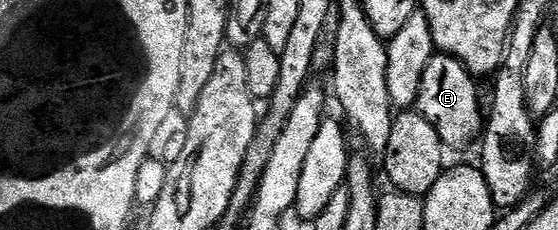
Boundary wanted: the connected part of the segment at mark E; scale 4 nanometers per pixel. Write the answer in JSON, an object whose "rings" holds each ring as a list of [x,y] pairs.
{"rings":[[[435,54],[424,68],[416,110],[432,122],[432,130],[440,134],[447,149],[468,147],[483,131],[484,100],[478,97],[478,84],[476,77],[462,63],[445,54]]]}

